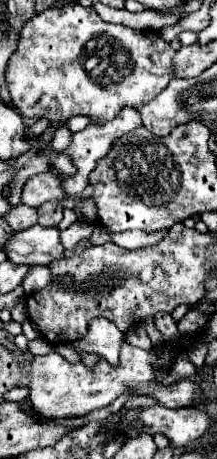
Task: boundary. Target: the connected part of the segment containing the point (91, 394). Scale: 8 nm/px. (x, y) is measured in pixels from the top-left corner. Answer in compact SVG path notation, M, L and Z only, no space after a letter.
M201 333L195 335L183 335L171 341L161 341L153 349L137 349L123 341L123 347L119 351L119 363L109 365L103 357L95 363L93 369L85 367L83 361L79 363L69 363L65 357L59 353L51 351L47 355L33 357L31 365L31 381L29 381L29 399L33 407L43 415L43 417L73 417L73 415L87 415L93 409L105 407L113 403L121 393L131 393L137 385L147 383L153 379L153 375L161 369L169 369L175 359L181 353L187 353L193 345L201 343Z

